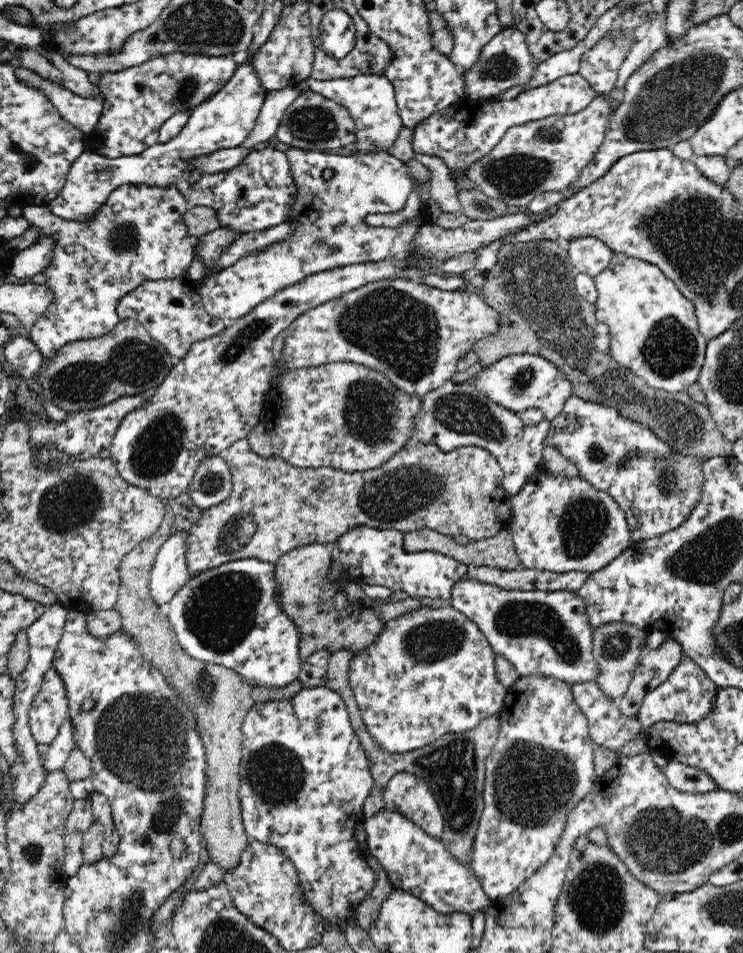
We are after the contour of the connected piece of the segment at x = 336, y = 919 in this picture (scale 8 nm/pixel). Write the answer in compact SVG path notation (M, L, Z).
M303 687L291 700L269 699L252 704L241 732L239 800L246 836L279 848L290 859L296 867L303 897L325 920L329 930L353 925L350 906L370 894L377 874L356 847L352 835L354 826L365 821L362 808L373 788L373 776L345 702L338 692L327 687Z

